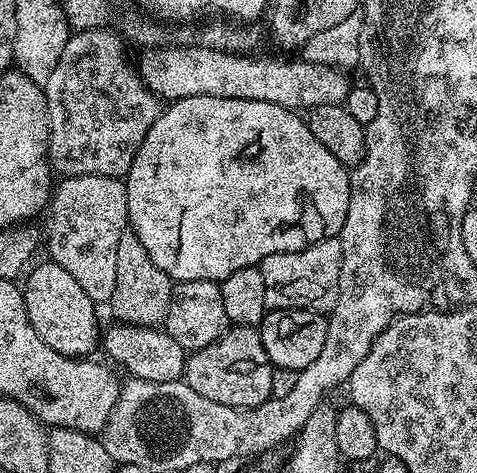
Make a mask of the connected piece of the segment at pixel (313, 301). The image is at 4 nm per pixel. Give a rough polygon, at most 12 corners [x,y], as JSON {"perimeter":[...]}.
{"perimeter":[[341,240],[268,255],[263,301],[275,311],[332,311]]}

